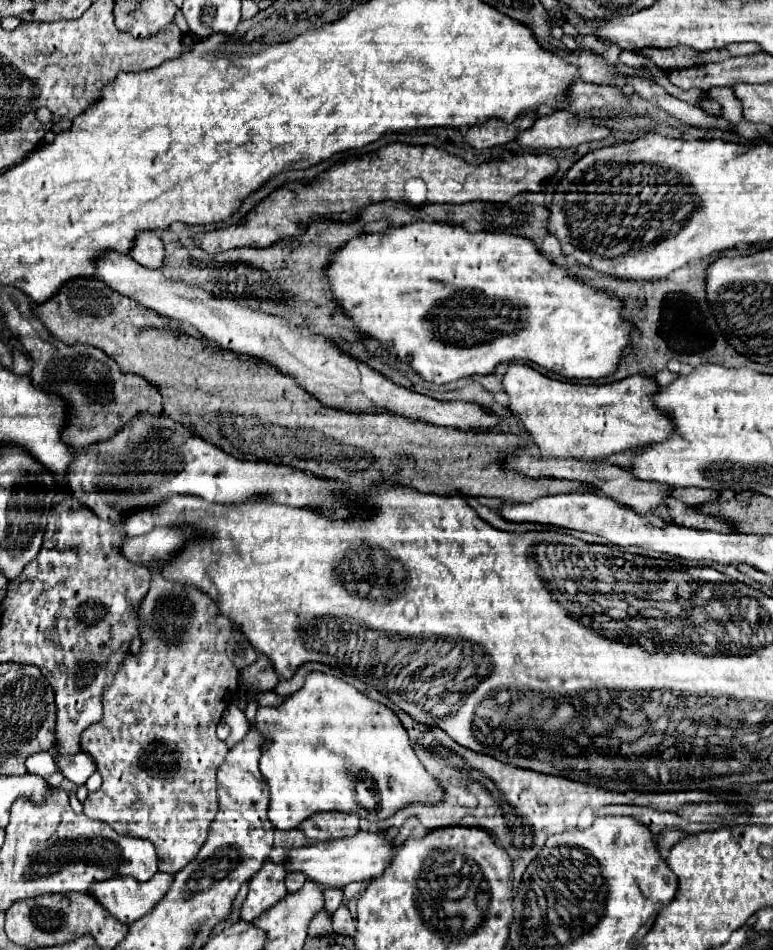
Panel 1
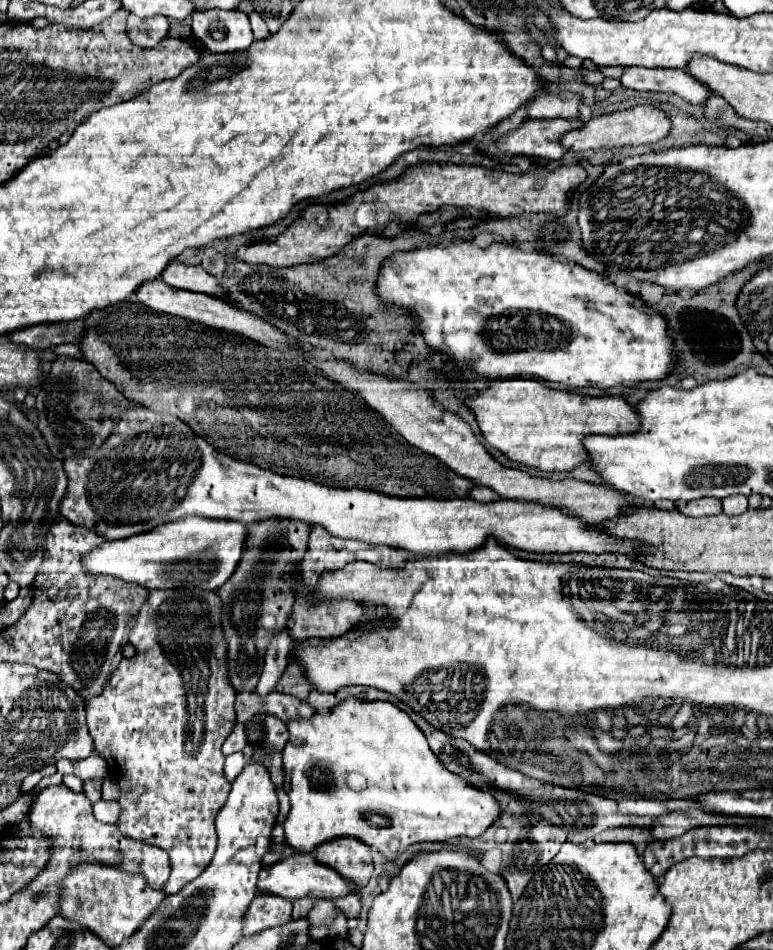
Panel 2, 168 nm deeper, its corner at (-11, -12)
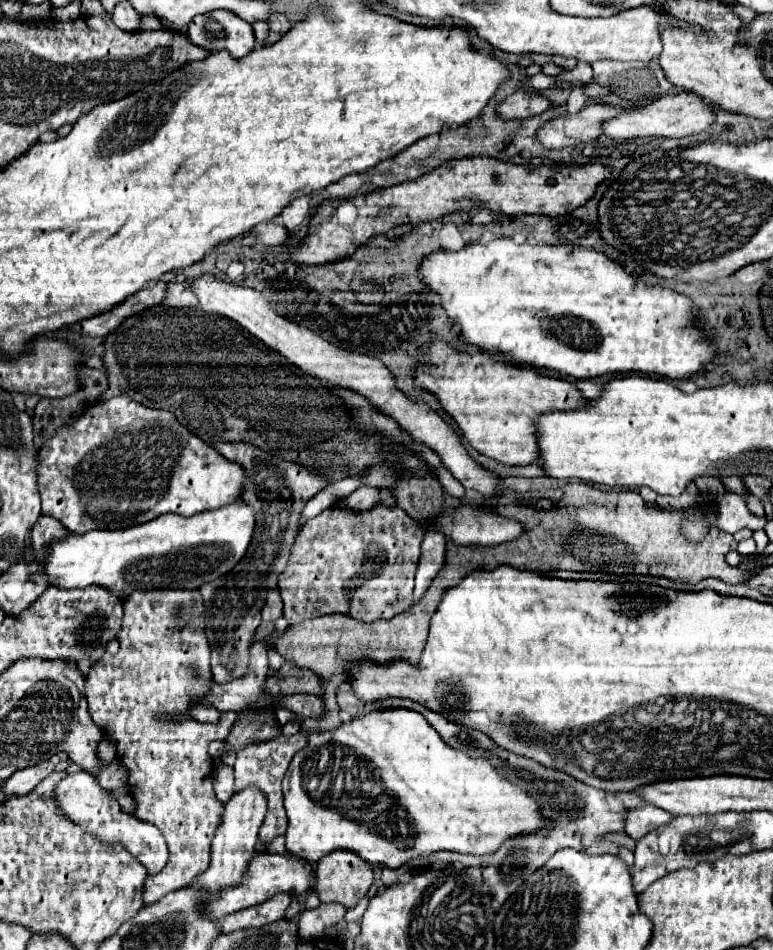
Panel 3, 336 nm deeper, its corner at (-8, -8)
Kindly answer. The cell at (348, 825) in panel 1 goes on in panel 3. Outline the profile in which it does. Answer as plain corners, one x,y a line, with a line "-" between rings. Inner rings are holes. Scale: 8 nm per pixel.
329,853
317,863
315,869
315,891
321,903
341,903
343,907
355,907
361,897
367,895
373,885
373,867
365,865
355,853

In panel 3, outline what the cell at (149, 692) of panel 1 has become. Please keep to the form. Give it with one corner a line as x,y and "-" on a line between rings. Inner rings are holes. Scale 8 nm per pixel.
165,589
165,591
137,591
137,593
131,593
123,601
123,623
121,623
121,631
117,633
119,653
115,653
115,655
105,653
99,661
93,663
93,667
89,669
89,673
85,677
85,697
87,697
87,703
89,703
91,719
95,721
95,725
101,729
101,733
105,737
111,735
117,741
119,761
129,771
129,781
127,783
129,783
129,789
131,789
131,793
135,797
135,803
137,803
135,815
141,821
147,821
147,823
159,827
161,833
163,833
163,837
165,837
165,841
167,841
167,845
169,845
169,861
167,861
167,865
157,875
147,875
147,879
145,879
143,905
153,905
155,901
159,901
167,893
177,891
177,889
183,889
183,887
189,887
191,881
209,867
209,861
211,861
211,839
213,839
215,829
217,829
217,825
221,823
221,817
223,817
223,805
217,801
217,797
213,793
213,767
211,767
211,757
207,753
207,745
213,739
221,739
223,741
229,735
229,731
231,731
231,727
233,727
233,723
237,719
237,713
233,713
233,711
221,713
221,719
217,723
197,723
197,721
185,717
187,709
193,707
193,703
191,703
193,701
193,697
191,697
191,681
211,679
211,671
209,671
211,649
209,649
209,643
207,643
207,637
205,637
203,613
205,613
205,607
203,607
203,601
201,601
201,593
197,589
195,591
187,591
187,589
-
157,715
171,715
171,717
177,717
179,721
159,721
159,719
155,719

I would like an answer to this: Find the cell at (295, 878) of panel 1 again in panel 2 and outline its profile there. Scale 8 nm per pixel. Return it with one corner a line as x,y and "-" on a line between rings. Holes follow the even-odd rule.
308,897
296,899
296,901
294,901
294,913
292,913
292,917
294,917
294,919
302,919
302,917
306,917
306,915
310,913
312,905
314,905
314,901
308,899

